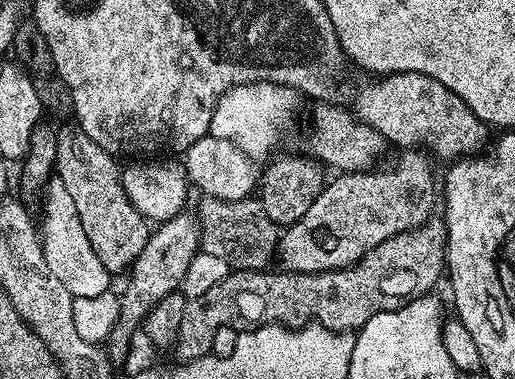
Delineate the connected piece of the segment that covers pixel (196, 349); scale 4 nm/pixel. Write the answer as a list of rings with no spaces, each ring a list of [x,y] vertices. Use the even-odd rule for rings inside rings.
[[[431,219],[418,229],[409,229],[392,239],[384,239],[368,255],[358,260],[358,264],[347,269],[333,269],[323,273],[287,273],[263,271],[260,269],[235,269],[231,271],[216,287],[210,288],[206,294],[191,297],[184,307],[184,315],[180,318],[180,331],[176,335],[172,352],[178,356],[179,362],[195,361],[201,357],[211,356],[214,336],[218,329],[226,329],[229,325],[238,327],[257,327],[259,325],[280,324],[287,327],[301,327],[311,323],[324,326],[337,333],[357,331],[362,328],[372,315],[380,315],[384,311],[396,311],[410,301],[429,294],[438,280],[443,280],[446,267],[446,223],[442,219]]]

